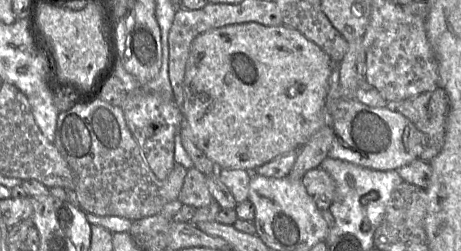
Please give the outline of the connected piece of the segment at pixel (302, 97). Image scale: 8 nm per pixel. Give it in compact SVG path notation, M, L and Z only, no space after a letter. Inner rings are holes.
M247 22L208 30L192 42L187 59L184 76L187 112L184 114L184 122L190 127L197 147L216 165L218 170L241 169L254 173L257 168L273 159L298 151L316 132L328 124L326 99L332 67L331 58L319 46L308 40L298 30L285 25L264 26L256 22Z

